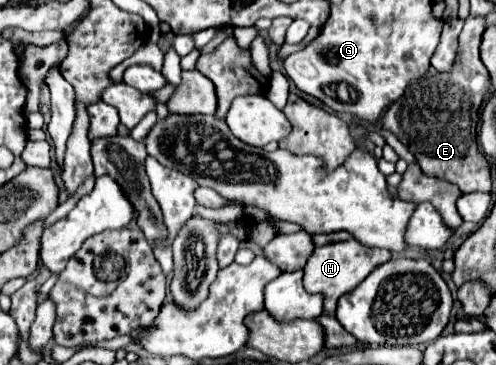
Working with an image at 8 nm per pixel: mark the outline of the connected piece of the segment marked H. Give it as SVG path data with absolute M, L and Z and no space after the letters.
M346 240L346 242L334 242L326 244L320 248L314 248L310 254L306 266L304 266L304 288L312 294L322 294L324 296L324 312L334 316L336 312L336 302L342 294L350 292L356 288L376 266L388 262L392 256L384 248L372 248L364 246L358 240Z

